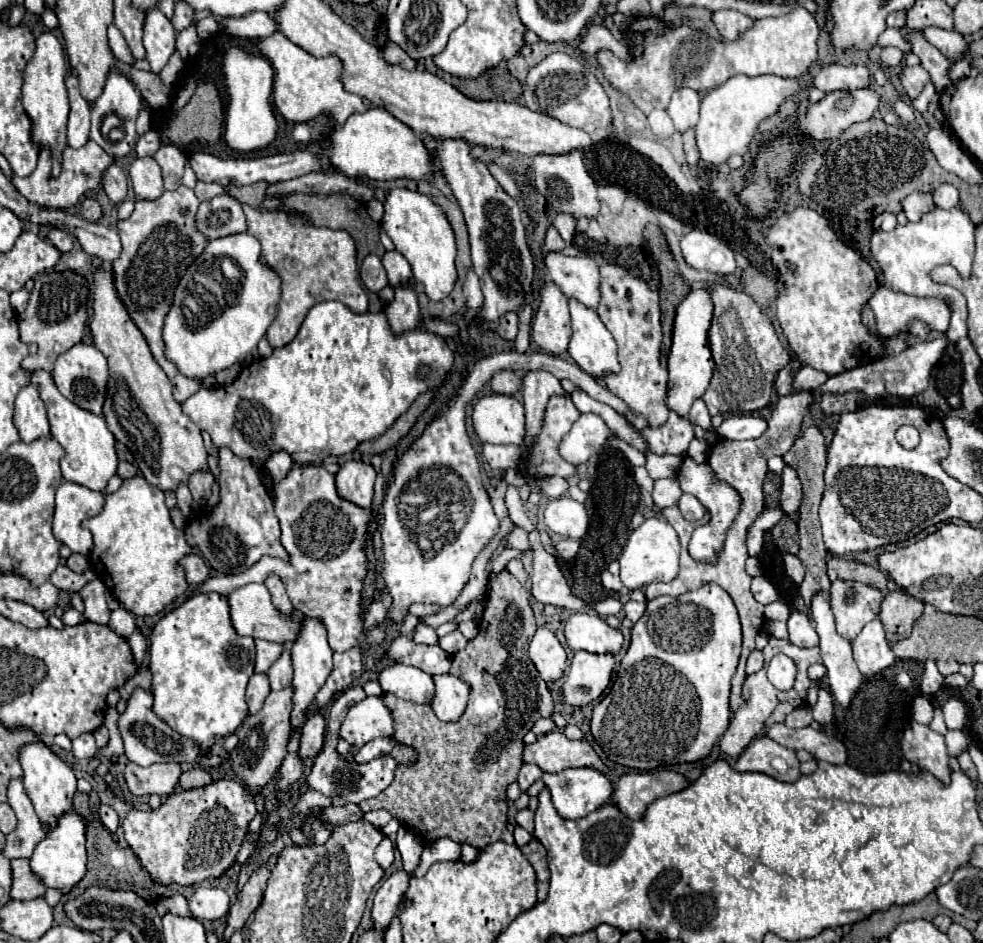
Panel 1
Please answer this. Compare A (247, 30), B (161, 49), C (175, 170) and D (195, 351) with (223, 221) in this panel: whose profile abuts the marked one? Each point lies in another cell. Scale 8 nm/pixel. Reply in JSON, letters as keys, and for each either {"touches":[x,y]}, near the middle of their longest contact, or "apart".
{"A":"apart","B":"apart","C":"apart","D":{"touches":[227,235]}}

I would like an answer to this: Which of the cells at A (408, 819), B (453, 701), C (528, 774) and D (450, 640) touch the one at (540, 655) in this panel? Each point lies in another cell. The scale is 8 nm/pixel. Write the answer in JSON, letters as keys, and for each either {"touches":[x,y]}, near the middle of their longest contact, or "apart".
{"A":{"touches":[536,667]},"B":"apart","C":"apart","D":"apart"}

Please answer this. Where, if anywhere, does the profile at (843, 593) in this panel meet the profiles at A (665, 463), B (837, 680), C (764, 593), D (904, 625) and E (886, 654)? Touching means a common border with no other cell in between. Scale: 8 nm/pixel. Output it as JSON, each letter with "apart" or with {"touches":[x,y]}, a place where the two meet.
{"A":"apart","B":{"touches":[835,622]},"C":"apart","D":{"touches":[880,605]},"E":{"touches":[863,627]}}

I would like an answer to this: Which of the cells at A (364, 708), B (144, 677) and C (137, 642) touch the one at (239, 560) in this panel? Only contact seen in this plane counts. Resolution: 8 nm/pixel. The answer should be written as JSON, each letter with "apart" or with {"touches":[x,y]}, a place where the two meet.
{"A":"apart","B":"apart","C":"apart"}

